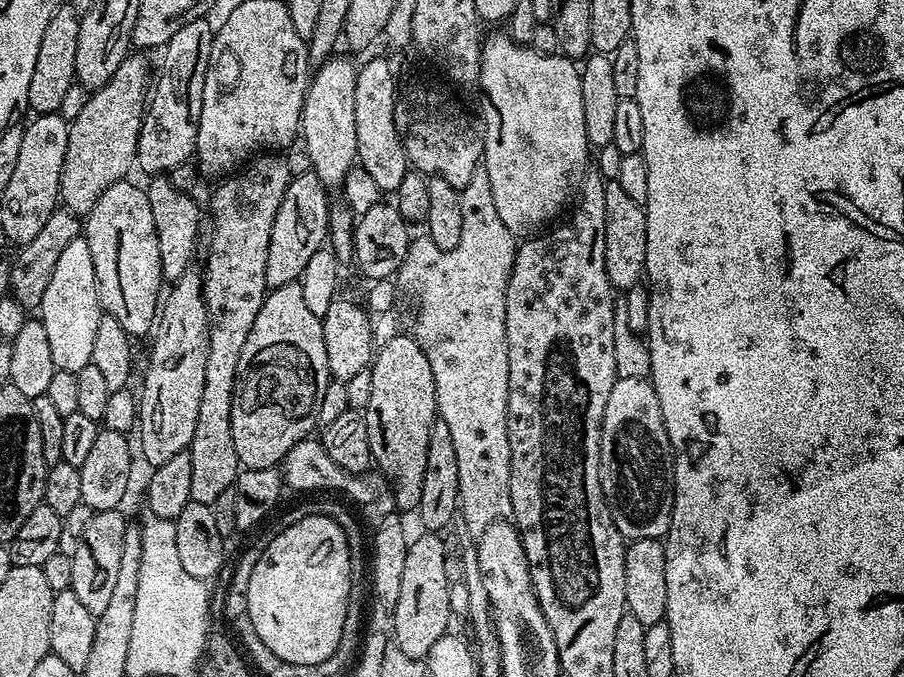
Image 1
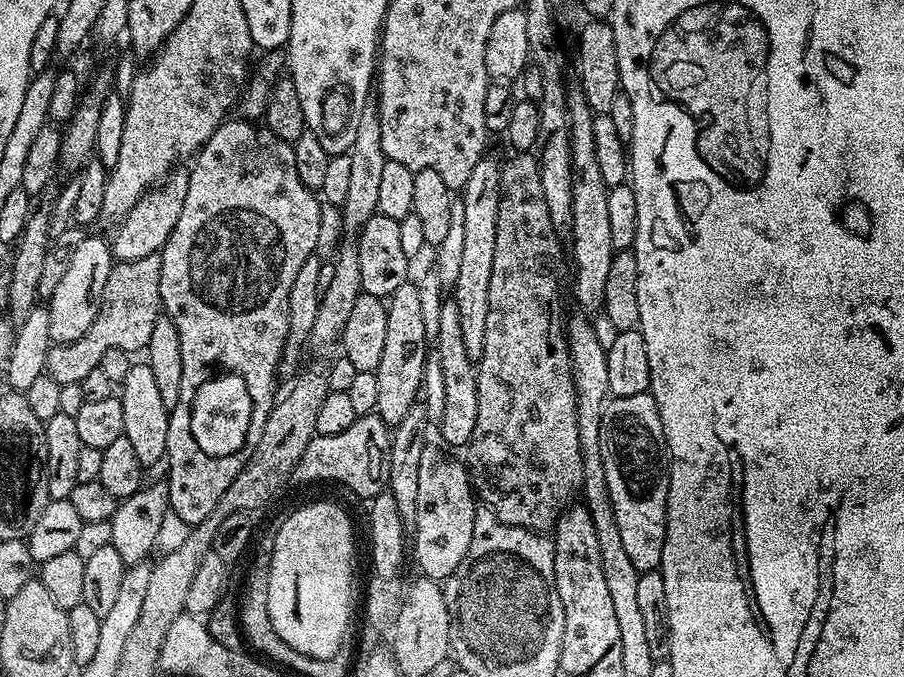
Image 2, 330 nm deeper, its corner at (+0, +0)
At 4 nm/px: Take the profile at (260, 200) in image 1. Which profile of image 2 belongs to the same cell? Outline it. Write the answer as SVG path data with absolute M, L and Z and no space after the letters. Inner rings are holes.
M229 118L210 134L210 138L195 153L188 168L188 189L186 202L182 205L182 215L178 217L178 226L170 234L159 253L162 262L162 282L160 283L160 303L163 315L168 316L178 330L178 342L182 342L182 394L178 394L178 402L170 410L166 446L168 455L168 507L182 522L189 526L201 524L203 520L218 506L218 498L226 494L226 486L238 478L242 466L254 454L254 446L258 446L258 438L262 438L266 418L277 399L276 368L281 367L284 358L284 347L288 341L288 303L290 302L290 286L294 286L294 278L302 262L317 251L316 243L320 240L320 208L321 201L313 189L307 188L298 178L298 166L294 162L294 150L287 140L278 138L266 126L253 122L248 118Z

